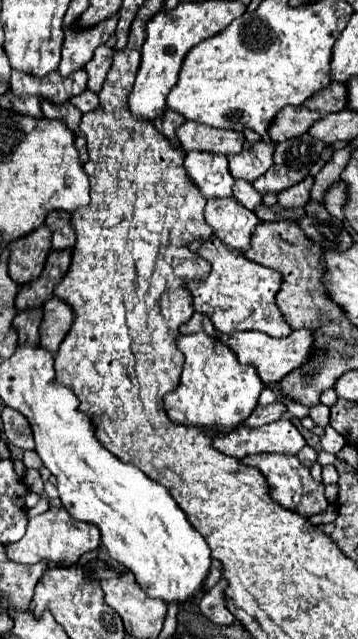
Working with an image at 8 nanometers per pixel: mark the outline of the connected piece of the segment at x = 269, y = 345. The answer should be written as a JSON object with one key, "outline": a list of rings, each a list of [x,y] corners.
{"outline":[[[305,328],[303,330],[293,330],[285,338],[273,338],[265,332],[249,330],[249,332],[233,332],[233,334],[219,336],[219,340],[223,344],[227,344],[237,354],[241,364],[255,366],[257,372],[259,372],[259,378],[265,384],[271,384],[271,382],[279,382],[285,374],[289,374],[293,368],[297,368],[309,356],[313,336],[311,336],[311,330],[305,330]]]}

